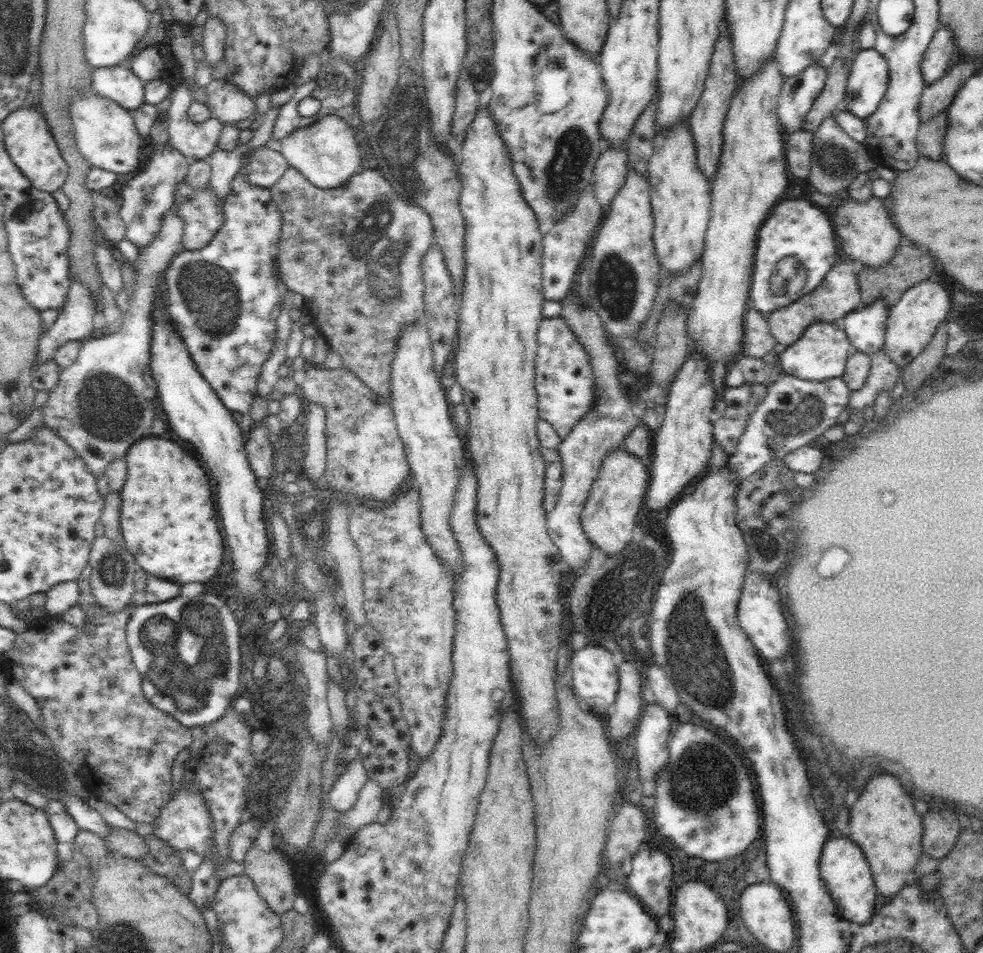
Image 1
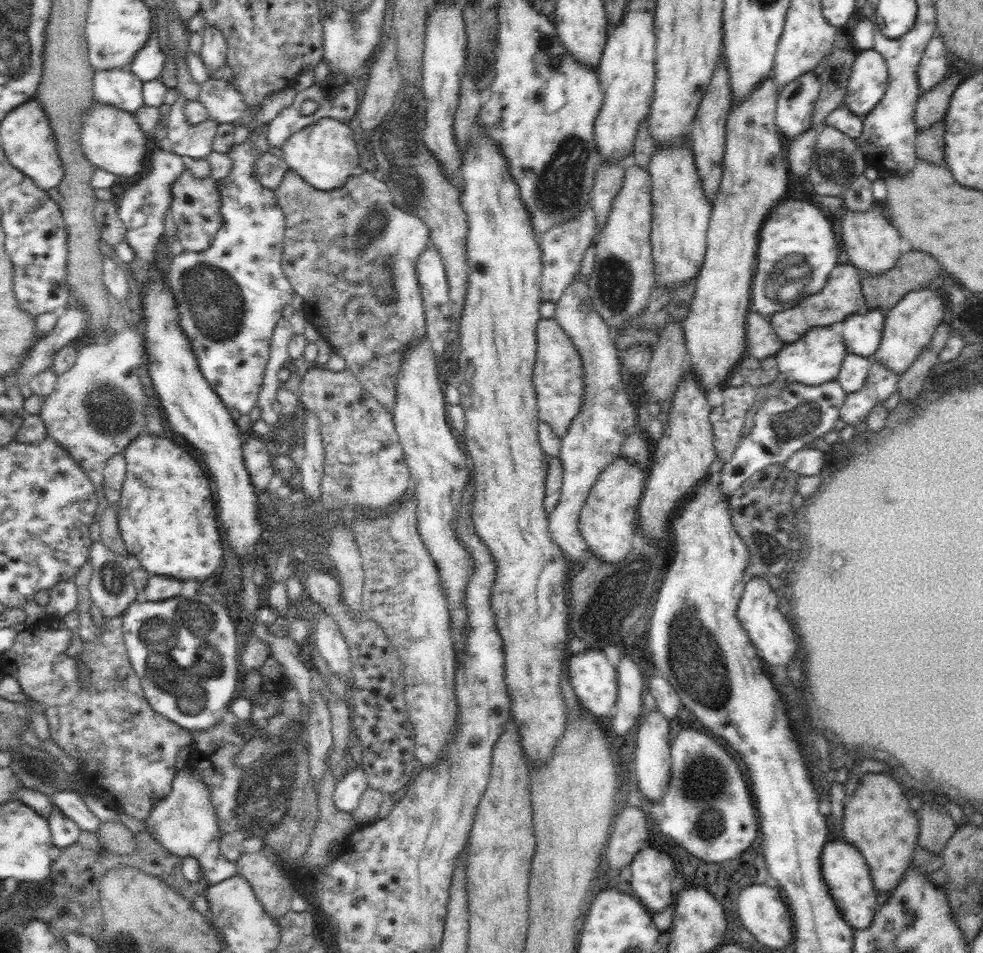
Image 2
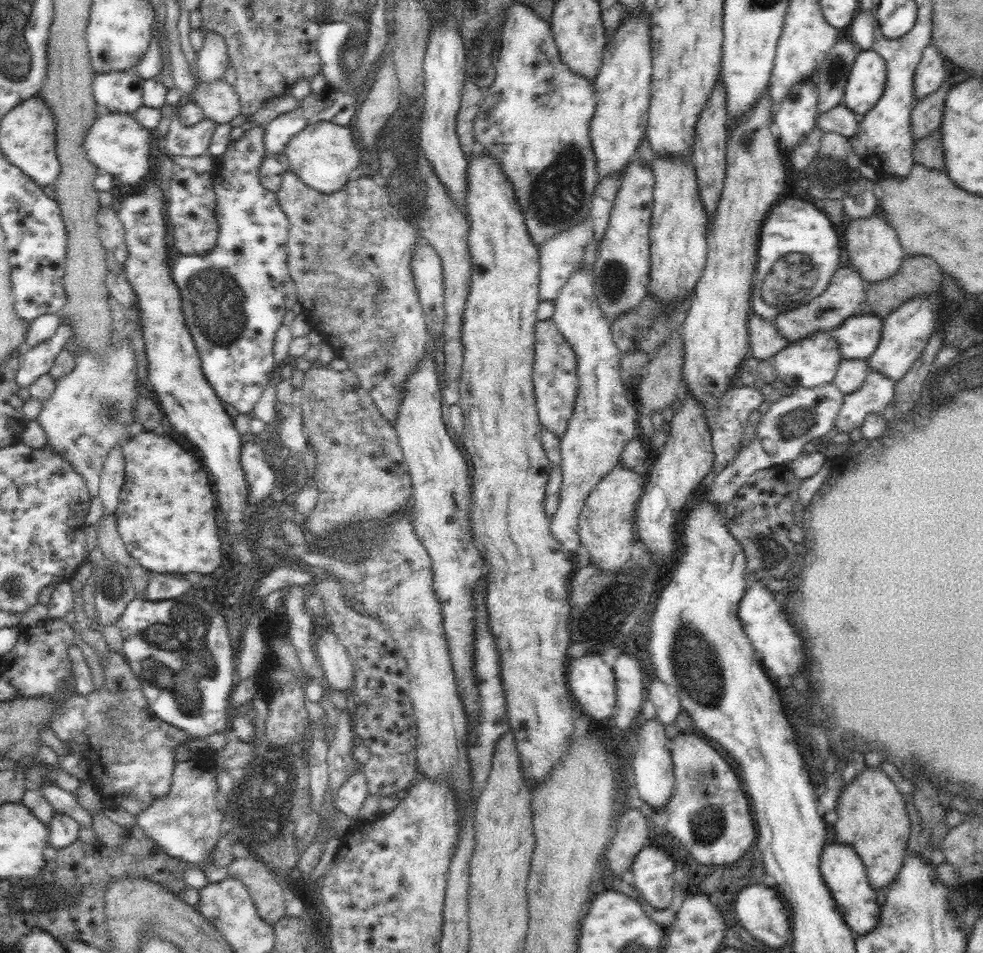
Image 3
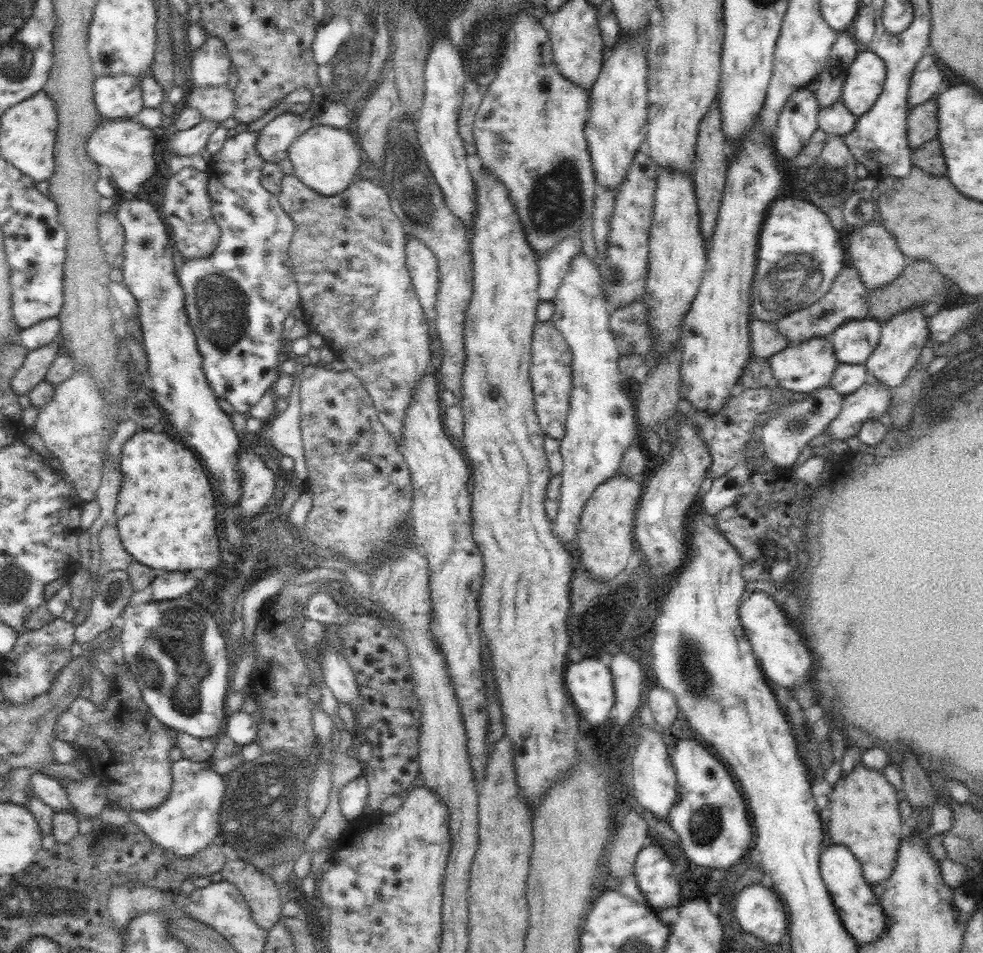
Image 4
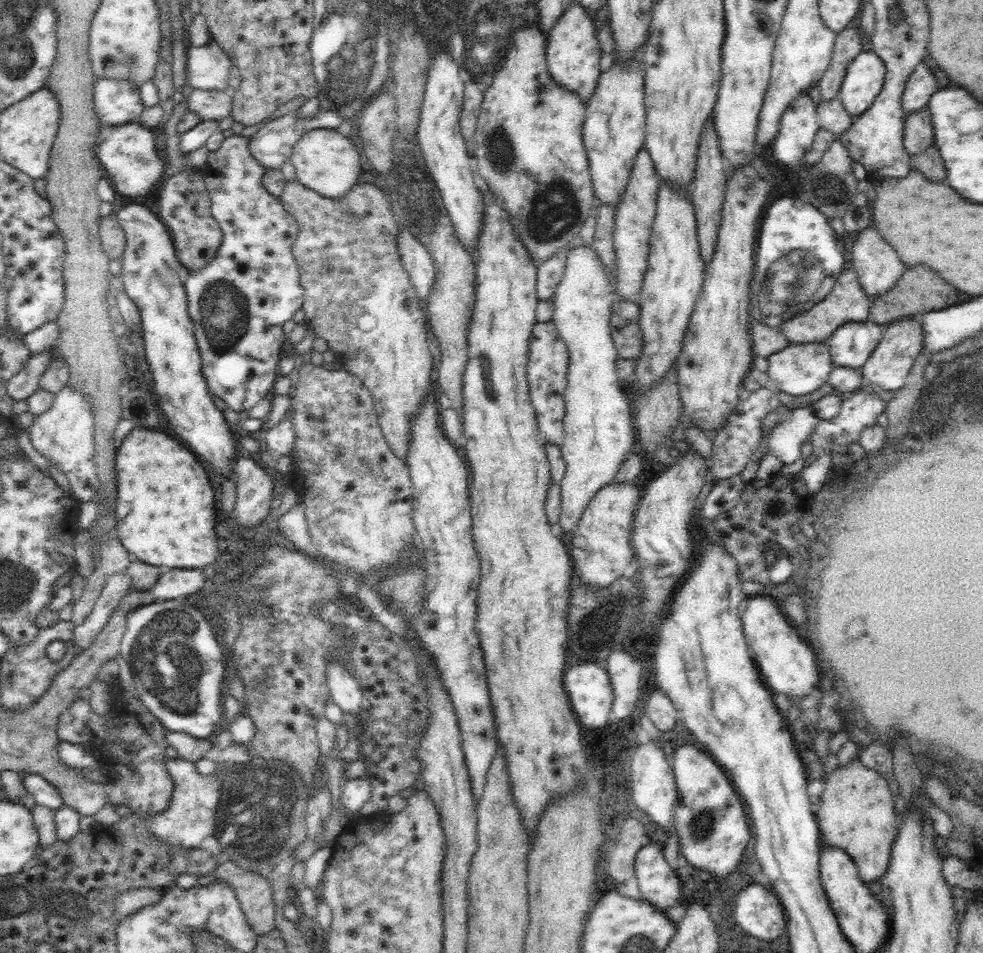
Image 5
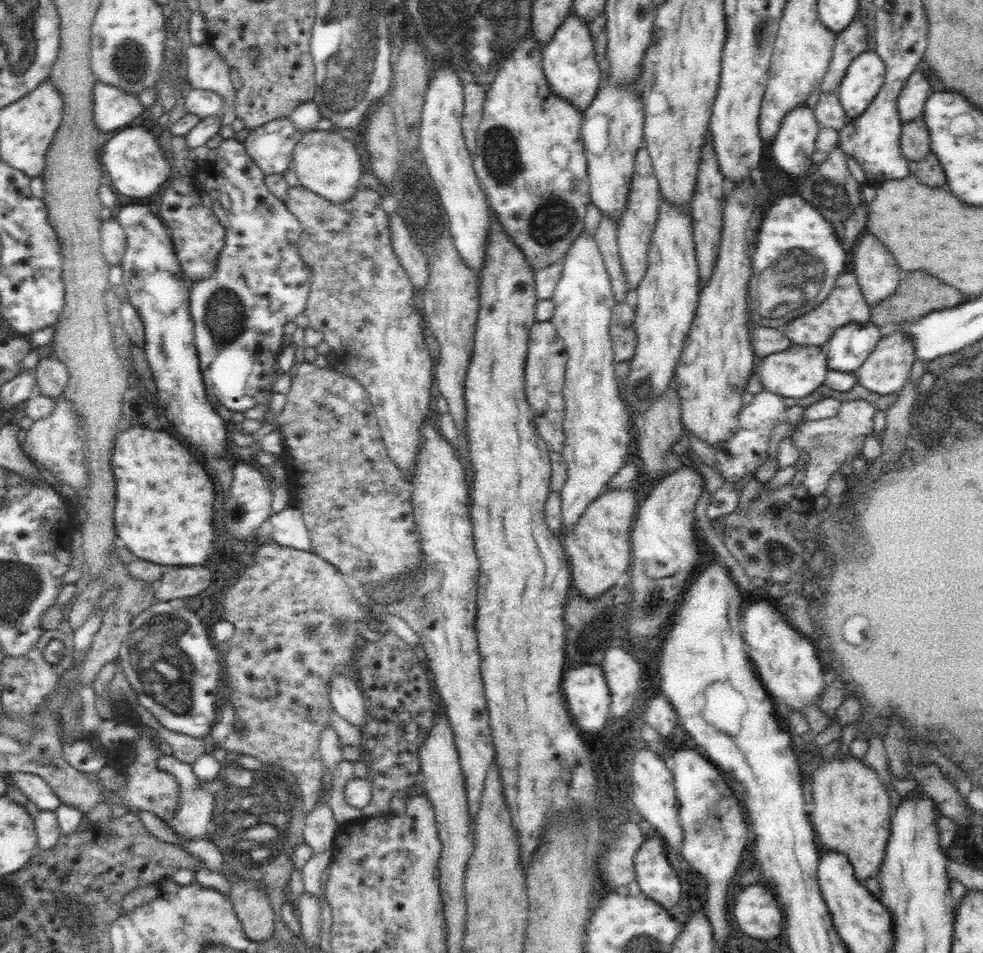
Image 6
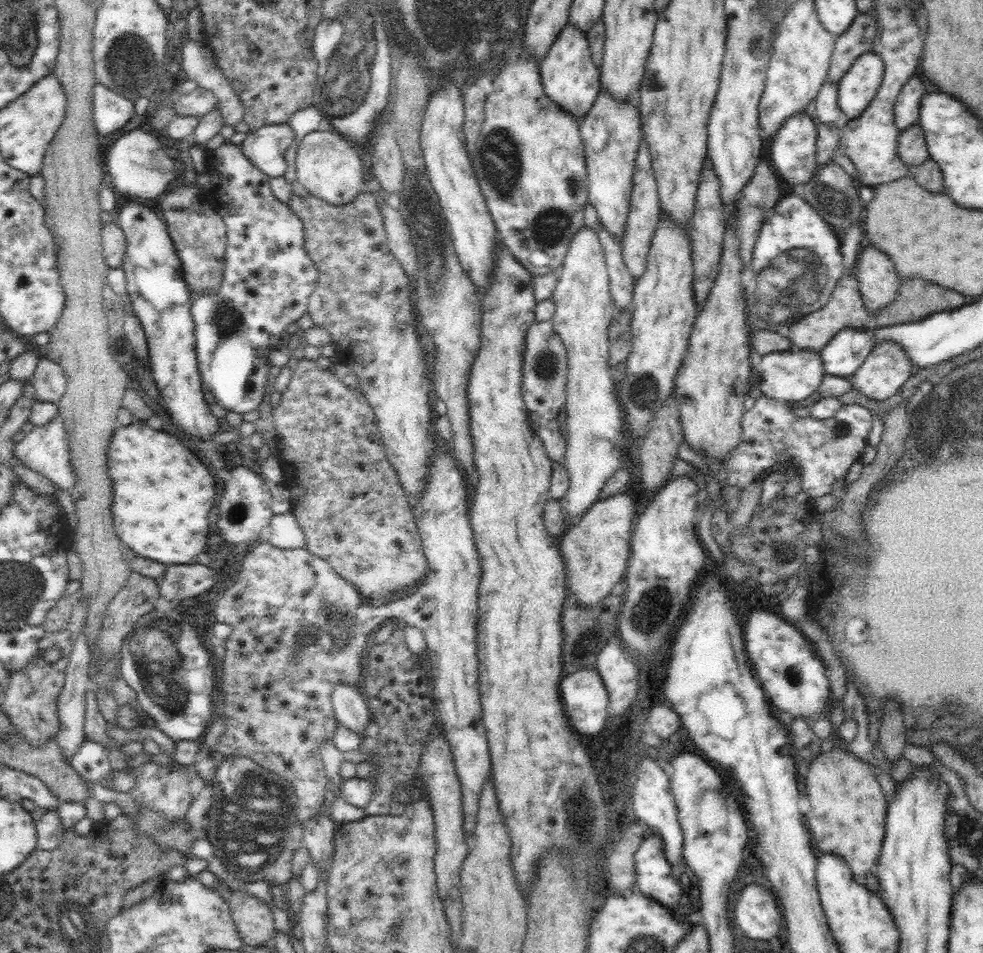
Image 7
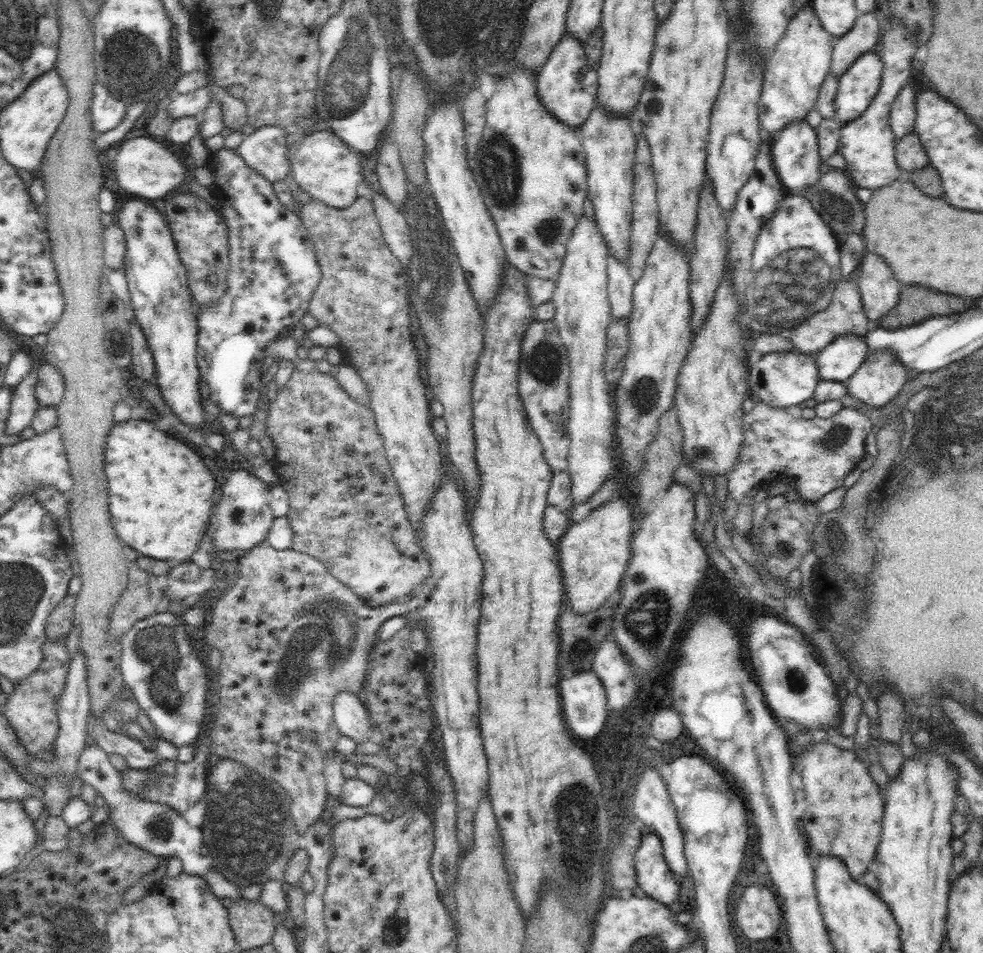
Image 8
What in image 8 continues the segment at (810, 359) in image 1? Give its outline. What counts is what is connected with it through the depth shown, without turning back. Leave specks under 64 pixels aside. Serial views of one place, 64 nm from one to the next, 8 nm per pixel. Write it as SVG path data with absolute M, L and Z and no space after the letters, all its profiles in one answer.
M800 350L780 351L768 353L753 366L749 366L748 382L750 392L756 392L761 399L772 409L787 409L812 399L819 377L817 359L812 354Z

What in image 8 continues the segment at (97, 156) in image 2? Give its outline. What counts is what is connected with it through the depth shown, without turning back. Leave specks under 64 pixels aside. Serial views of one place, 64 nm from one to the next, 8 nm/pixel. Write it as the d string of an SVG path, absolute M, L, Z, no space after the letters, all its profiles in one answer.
M136 132L127 136L120 145L112 150L112 154L116 154L116 162L114 162L116 179L124 188L124 192L134 194L136 198L145 200L146 198L162 198L189 179L188 166L170 152L166 148L166 144L145 136L141 132L140 136Z

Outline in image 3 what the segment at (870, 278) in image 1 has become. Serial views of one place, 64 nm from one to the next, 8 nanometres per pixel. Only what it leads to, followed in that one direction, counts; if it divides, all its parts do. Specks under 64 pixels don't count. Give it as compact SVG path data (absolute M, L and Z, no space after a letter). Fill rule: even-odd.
M906 255L902 260L898 273L894 273L892 277L882 281L866 283L866 300L870 312L885 319L900 305L910 301L912 297L920 297L920 295L928 293L937 295L936 292L938 292L940 284L942 284L942 272L940 272L938 264L932 258L928 258L928 256L912 256L912 258L908 258L908 255ZM930 288L932 288L932 292L928 292Z

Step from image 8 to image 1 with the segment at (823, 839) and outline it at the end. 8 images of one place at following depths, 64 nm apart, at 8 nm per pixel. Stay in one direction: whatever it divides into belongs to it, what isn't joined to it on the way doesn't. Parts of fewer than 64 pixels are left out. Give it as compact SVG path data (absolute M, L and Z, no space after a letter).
M892 774L872 776L850 812L850 838L862 848L877 892L887 899L906 886L922 853L922 818L915 810L913 797L900 784Z

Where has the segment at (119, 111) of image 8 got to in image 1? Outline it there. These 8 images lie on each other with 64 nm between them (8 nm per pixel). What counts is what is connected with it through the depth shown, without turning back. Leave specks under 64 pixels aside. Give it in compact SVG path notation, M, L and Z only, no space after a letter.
M128 64L96 69L91 74L91 84L100 96L117 102L129 111L145 103L145 82L134 74Z

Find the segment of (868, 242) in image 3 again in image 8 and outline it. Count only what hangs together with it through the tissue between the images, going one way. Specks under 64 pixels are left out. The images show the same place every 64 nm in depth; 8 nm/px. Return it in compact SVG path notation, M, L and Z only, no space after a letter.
M868 252L854 279L858 284L864 312L873 327L878 327L881 318L898 305L901 292L899 281L878 254Z

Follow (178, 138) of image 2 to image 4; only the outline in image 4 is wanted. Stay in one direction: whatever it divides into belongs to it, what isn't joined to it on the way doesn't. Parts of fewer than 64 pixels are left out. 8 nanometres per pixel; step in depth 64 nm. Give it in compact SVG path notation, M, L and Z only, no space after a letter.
M210 119L202 120L188 130L177 130L172 140L165 140L168 149L174 150L180 156L200 154L210 138L211 132L219 127L219 123Z

